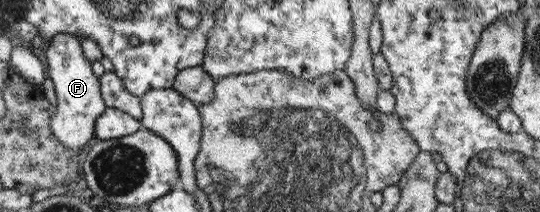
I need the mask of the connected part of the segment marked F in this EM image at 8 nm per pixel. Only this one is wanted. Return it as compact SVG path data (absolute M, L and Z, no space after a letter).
M55 34L49 40L47 48L47 73L55 86L57 107L52 118L51 128L54 135L67 149L86 152L87 148L96 140L95 130L99 117L106 112L106 100L102 98L101 80L93 73L93 64L82 53L80 40L73 34Z

